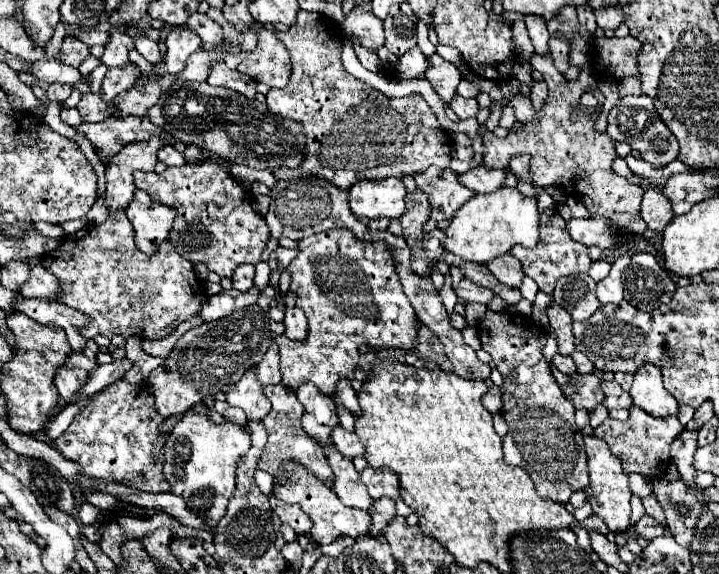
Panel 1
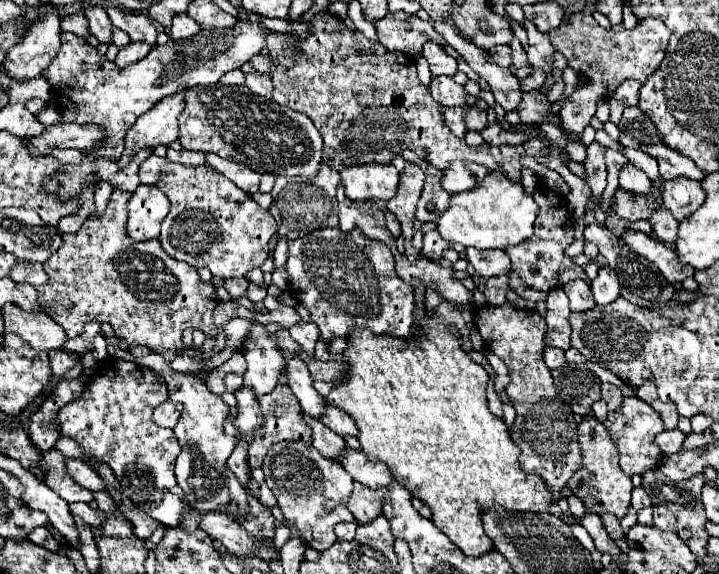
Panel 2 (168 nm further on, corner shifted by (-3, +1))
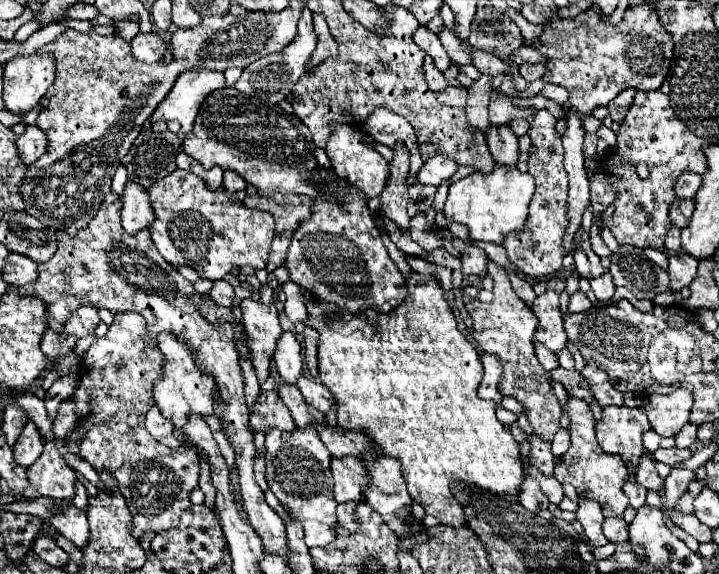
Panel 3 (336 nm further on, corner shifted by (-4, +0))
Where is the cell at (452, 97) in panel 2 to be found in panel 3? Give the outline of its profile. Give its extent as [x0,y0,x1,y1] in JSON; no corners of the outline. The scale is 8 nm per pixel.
[423,55,447,93]

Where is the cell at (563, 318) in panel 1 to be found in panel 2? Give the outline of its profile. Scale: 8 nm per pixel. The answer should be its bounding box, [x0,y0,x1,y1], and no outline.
[546,288,570,350]

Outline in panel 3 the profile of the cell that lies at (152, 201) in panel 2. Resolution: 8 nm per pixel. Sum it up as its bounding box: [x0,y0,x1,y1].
[121,181,155,235]

